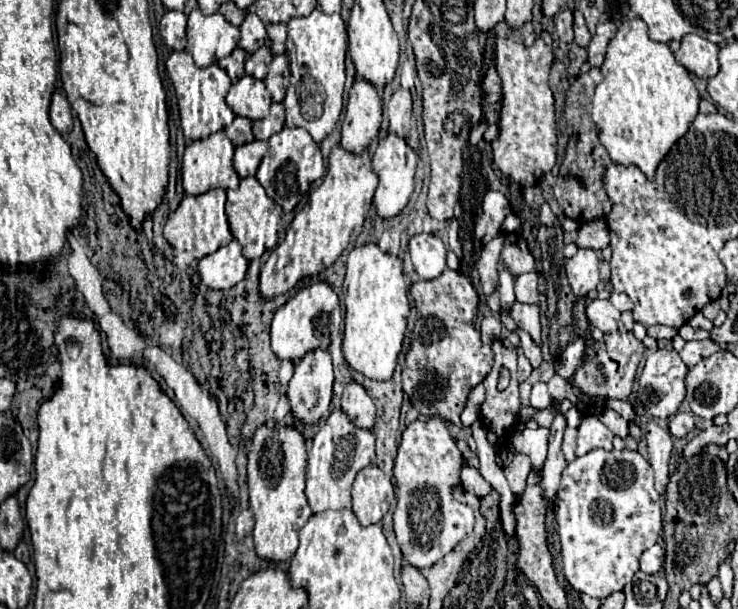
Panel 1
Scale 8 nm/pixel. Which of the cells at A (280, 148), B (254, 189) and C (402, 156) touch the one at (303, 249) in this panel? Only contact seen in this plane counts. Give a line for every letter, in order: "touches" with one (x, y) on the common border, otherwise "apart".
A: touches (325, 172)
B: touches (272, 249)
C: touches (376, 185)

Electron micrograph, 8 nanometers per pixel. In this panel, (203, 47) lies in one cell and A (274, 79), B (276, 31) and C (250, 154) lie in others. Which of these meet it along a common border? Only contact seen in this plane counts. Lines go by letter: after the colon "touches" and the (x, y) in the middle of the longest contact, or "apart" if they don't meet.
A: apart
B: apart
C: apart

